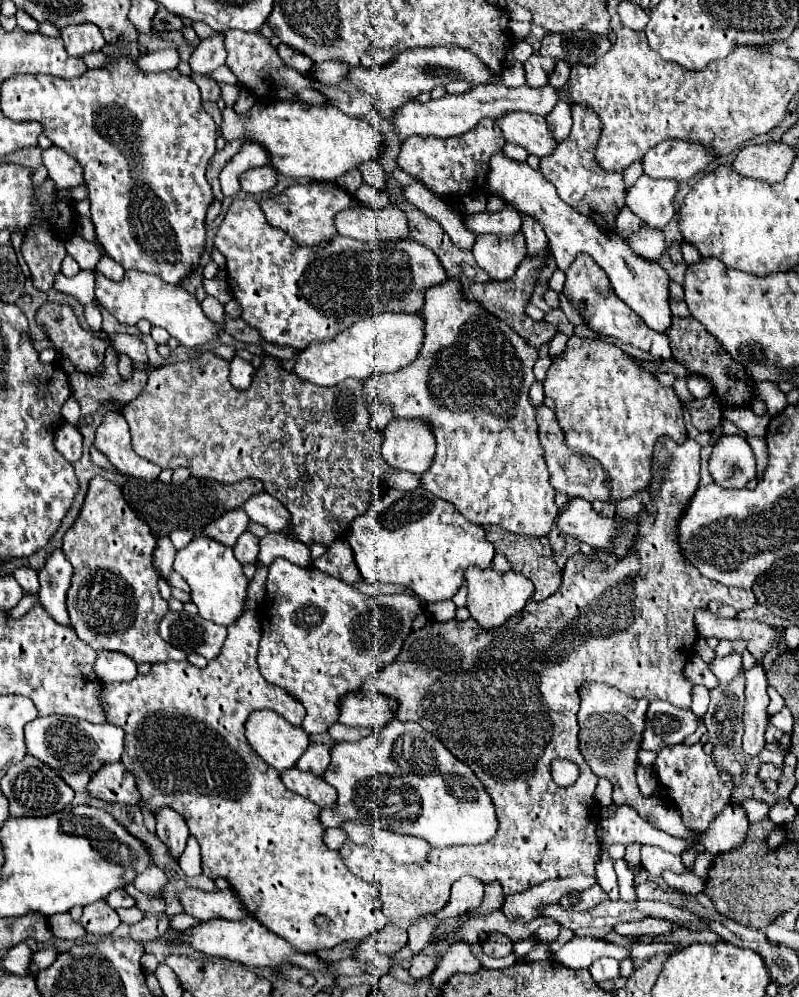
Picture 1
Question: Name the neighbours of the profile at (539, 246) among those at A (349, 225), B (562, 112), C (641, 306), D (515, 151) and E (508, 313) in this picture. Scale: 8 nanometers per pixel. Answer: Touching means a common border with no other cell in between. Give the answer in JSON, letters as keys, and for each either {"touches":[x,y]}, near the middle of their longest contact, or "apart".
{"A":"apart","B":"apart","C":{"touches":[541,226]},"D":"apart","E":{"touches":[538,253]}}

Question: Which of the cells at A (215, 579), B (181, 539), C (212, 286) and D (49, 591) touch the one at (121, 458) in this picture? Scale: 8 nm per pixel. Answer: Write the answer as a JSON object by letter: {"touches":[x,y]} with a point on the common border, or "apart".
{"A":"apart","B":"apart","C":"apart","D":"apart"}

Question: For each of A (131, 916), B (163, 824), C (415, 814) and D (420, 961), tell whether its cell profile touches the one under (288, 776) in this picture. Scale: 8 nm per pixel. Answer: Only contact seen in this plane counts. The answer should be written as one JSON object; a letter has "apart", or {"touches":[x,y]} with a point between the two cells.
{"A":"apart","B":"apart","C":{"touches":[334,788]},"D":"apart"}

